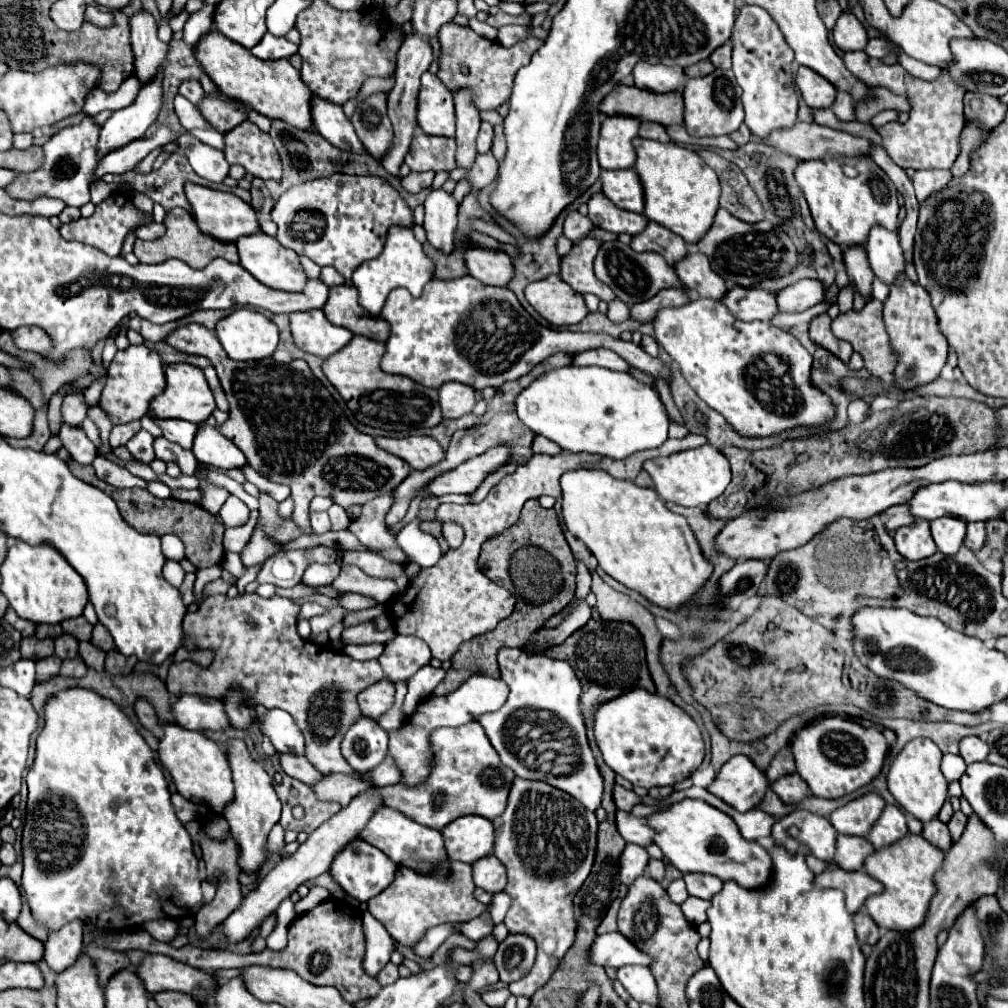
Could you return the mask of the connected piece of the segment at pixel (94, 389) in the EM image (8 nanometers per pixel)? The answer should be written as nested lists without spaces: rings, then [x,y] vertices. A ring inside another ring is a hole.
[[[107,374],[95,380],[84,391],[87,407],[92,407],[99,402],[101,392],[106,384]]]

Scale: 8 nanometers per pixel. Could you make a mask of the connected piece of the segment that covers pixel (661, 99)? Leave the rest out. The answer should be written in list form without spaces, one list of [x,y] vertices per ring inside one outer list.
[[[618,85],[602,103],[606,115],[628,115],[640,121],[656,121],[660,125],[680,125],[684,121],[682,91],[652,93],[638,87]]]

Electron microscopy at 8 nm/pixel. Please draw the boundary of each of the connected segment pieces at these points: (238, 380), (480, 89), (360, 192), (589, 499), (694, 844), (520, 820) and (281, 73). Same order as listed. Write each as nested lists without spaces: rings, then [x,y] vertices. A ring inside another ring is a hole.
[[[188,323],[182,327],[176,327],[172,333],[164,339],[170,347],[182,353],[194,353],[204,355],[210,359],[214,369],[218,369],[218,377],[222,383],[222,389],[230,401],[228,421],[220,425],[220,433],[234,441],[234,445],[246,455],[248,465],[254,467],[260,475],[264,475],[272,483],[284,483],[292,489],[292,499],[296,503],[294,507],[294,521],[304,533],[313,533],[308,527],[308,503],[314,495],[330,497],[334,503],[342,505],[344,509],[356,503],[368,503],[378,495],[394,491],[410,473],[410,465],[380,449],[374,439],[362,431],[358,431],[342,411],[332,393],[312,375],[306,361],[290,361],[288,365],[276,363],[272,357],[258,359],[258,361],[234,361],[224,355],[224,347],[220,347],[216,333],[208,331],[200,323]]]
[[[446,23],[440,33],[438,33],[438,41],[440,41],[440,57],[438,57],[438,79],[450,89],[456,91],[460,87],[470,87],[474,89],[474,103],[480,111],[490,111],[490,109],[498,109],[504,101],[510,99],[512,93],[512,81],[514,75],[520,67],[524,67],[532,53],[542,45],[540,39],[528,37],[512,47],[502,47],[496,41],[488,41],[480,35],[476,35],[470,27],[464,25],[456,25],[456,23]],[[462,67],[468,69],[468,73],[462,73]]]
[[[332,173],[284,191],[272,209],[272,221],[278,225],[276,239],[284,247],[310,257],[320,267],[332,265],[350,279],[360,263],[382,253],[388,229],[392,225],[412,227],[414,215],[386,179],[376,175]]]
[[[574,469],[560,477],[562,487],[562,521],[566,529],[586,543],[590,553],[598,559],[598,565],[616,581],[628,589],[638,591],[648,601],[676,609],[678,605],[690,601],[694,593],[704,585],[712,573],[712,565],[702,557],[698,541],[690,531],[682,515],[672,513],[664,501],[658,497],[654,487],[638,487],[634,481],[624,481],[612,477],[608,471],[600,469]]]
[[[682,799],[678,803],[668,805],[666,809],[658,809],[652,815],[646,817],[648,827],[656,833],[654,835],[654,843],[662,849],[664,857],[670,861],[670,865],[674,865],[676,869],[680,869],[682,873],[710,873],[720,877],[722,881],[736,881],[740,887],[762,887],[768,879],[770,879],[770,855],[764,847],[760,847],[756,841],[746,841],[740,831],[738,825],[734,823],[732,817],[728,817],[726,813],[722,813],[720,809],[708,805],[706,801],[700,799]]]
[[[516,777],[510,789],[508,807],[500,817],[494,819],[494,827],[496,827],[496,843],[492,855],[496,855],[508,871],[508,885],[504,891],[512,897],[512,905],[504,919],[504,925],[508,927],[508,933],[514,931],[526,933],[538,945],[536,963],[530,969],[530,973],[510,983],[508,989],[512,995],[530,997],[552,977],[552,973],[556,971],[556,967],[560,965],[560,961],[574,943],[576,919],[572,915],[572,895],[576,895],[584,879],[590,875],[596,853],[598,821],[592,811],[588,811],[578,799],[574,799],[566,791],[560,791],[542,781],[526,781]]]
[[[212,29],[200,37],[196,45],[196,61],[224,95],[244,101],[248,107],[256,109],[268,119],[284,119],[286,123],[292,123],[292,127],[300,129],[312,127],[310,117],[312,93],[308,91],[308,87],[304,87],[300,71],[296,71],[288,59],[262,61],[254,57],[248,49],[244,49],[240,43],[228,39],[218,29]]]

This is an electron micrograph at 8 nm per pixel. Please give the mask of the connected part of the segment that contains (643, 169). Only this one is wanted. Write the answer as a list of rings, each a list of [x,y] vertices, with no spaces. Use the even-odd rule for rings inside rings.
[[[636,137],[634,149],[638,153],[634,169],[644,183],[644,215],[662,227],[668,227],[686,243],[698,243],[700,235],[710,231],[718,211],[720,183],[716,171],[712,171],[698,157],[698,153],[684,149],[672,141],[660,143]]]

